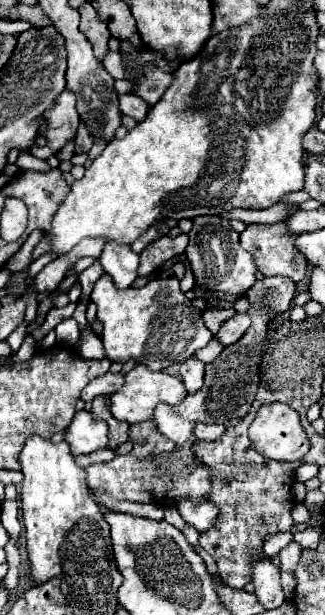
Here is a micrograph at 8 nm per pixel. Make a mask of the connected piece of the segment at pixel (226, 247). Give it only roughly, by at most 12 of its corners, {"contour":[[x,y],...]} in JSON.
{"contour":[[220,215],[192,219],[186,257],[212,291],[242,295],[256,263]]}

